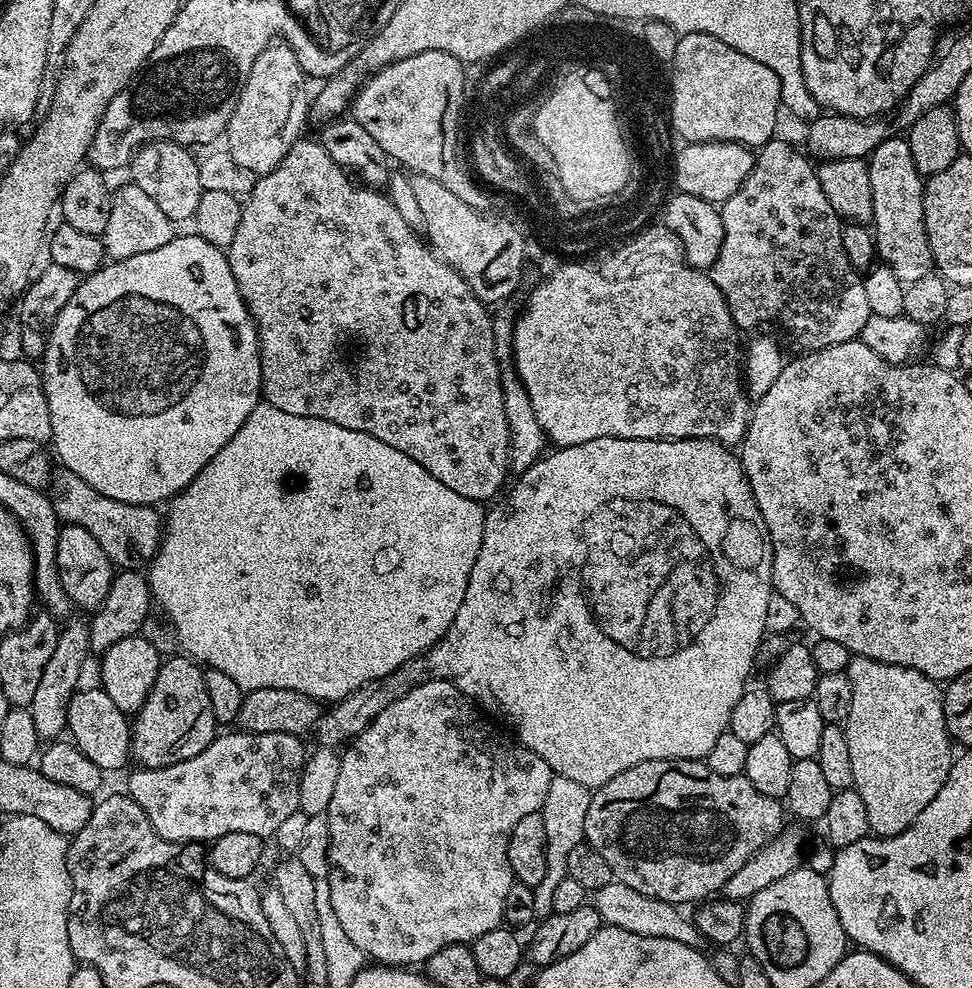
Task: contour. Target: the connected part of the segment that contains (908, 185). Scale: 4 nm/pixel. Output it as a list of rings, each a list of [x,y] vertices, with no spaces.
[[[893,134],[877,146],[867,157],[870,170],[870,190],[874,194],[874,214],[871,227],[874,229],[876,255],[898,279],[905,282],[933,275],[932,251],[924,221],[925,177],[910,158],[907,139]]]

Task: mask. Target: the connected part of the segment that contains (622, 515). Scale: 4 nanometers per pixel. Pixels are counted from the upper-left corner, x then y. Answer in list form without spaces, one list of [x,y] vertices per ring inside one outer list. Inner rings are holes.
[[[617,436],[594,438],[590,442],[571,444],[565,448],[557,447],[552,451],[541,456],[536,463],[531,464],[527,470],[515,477],[516,485],[512,489],[510,489],[511,487],[507,489],[507,492],[509,491],[508,497],[506,497],[506,492],[503,499],[496,502],[501,502],[501,504],[493,503],[491,505],[493,508],[489,507],[487,509],[484,518],[484,529],[482,530],[482,546],[478,550],[478,558],[474,558],[474,570],[470,570],[470,582],[466,586],[466,594],[462,598],[462,606],[458,606],[458,610],[454,614],[454,622],[450,622],[450,630],[446,630],[444,637],[433,648],[428,649],[423,656],[416,656],[410,662],[398,666],[398,670],[394,670],[382,678],[374,678],[362,686],[358,686],[358,690],[354,690],[354,694],[350,694],[346,698],[333,703],[329,707],[332,709],[329,712],[327,709],[321,715],[314,729],[314,736],[320,739],[319,743],[323,747],[336,750],[341,746],[347,745],[358,734],[362,734],[362,730],[366,730],[366,726],[370,726],[370,722],[374,722],[374,718],[378,718],[378,714],[382,714],[382,710],[386,710],[386,706],[390,706],[390,702],[398,702],[398,698],[402,698],[402,694],[410,694],[410,690],[414,690],[414,686],[426,682],[430,677],[434,680],[450,682],[462,695],[467,696],[473,704],[483,709],[489,717],[497,716],[497,718],[492,718],[495,718],[497,721],[505,720],[512,727],[510,729],[511,735],[519,743],[525,744],[534,754],[538,754],[538,758],[542,758],[542,762],[546,762],[550,766],[553,774],[562,778],[571,778],[574,782],[582,782],[582,786],[593,790],[601,788],[606,782],[610,782],[610,778],[622,774],[622,770],[630,770],[630,766],[634,766],[638,762],[646,762],[647,760],[704,760],[708,755],[710,746],[714,746],[714,742],[718,739],[718,734],[728,731],[730,714],[734,714],[734,705],[738,703],[738,698],[742,698],[745,688],[750,683],[748,675],[751,674],[752,670],[754,671],[756,651],[758,650],[760,640],[766,635],[766,602],[770,602],[774,591],[772,586],[772,539],[768,533],[766,522],[760,519],[760,511],[754,502],[754,494],[750,490],[750,482],[746,478],[744,467],[740,465],[739,455],[729,445],[719,444],[717,440],[635,440],[634,438],[618,438]],[[686,692],[688,692],[688,702],[690,702],[688,708],[690,708],[690,712],[688,712],[688,718],[682,716],[682,720],[678,718],[678,722],[676,722],[676,706],[674,706],[674,702],[678,702],[680,696],[686,698]],[[654,700],[658,702],[656,708],[650,706],[650,704],[654,704]],[[666,708],[668,708],[668,712],[674,710],[674,716],[672,714],[666,716],[664,714]],[[654,710],[658,714],[664,714],[664,716],[658,716],[658,718],[668,718],[668,720],[674,720],[674,722],[668,722],[668,728],[666,726],[664,728],[654,728],[654,724],[658,724],[658,720],[654,720]]]

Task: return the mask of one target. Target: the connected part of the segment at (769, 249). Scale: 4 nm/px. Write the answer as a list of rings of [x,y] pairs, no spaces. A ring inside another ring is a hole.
[[[773,138],[767,140],[755,153],[754,163],[746,182],[742,182],[739,190],[724,201],[720,208],[724,237],[722,238],[722,250],[718,254],[718,258],[712,263],[710,275],[714,286],[718,286],[718,290],[722,290],[726,306],[730,310],[732,320],[736,323],[737,329],[743,330],[745,333],[747,333],[746,331],[755,333],[757,330],[771,330],[773,333],[781,332],[794,347],[800,348],[796,350],[805,353],[817,352],[826,346],[838,346],[842,342],[857,339],[862,326],[866,326],[866,318],[872,316],[872,311],[866,299],[864,276],[853,268],[850,258],[846,258],[846,246],[842,246],[842,234],[844,233],[842,221],[837,216],[834,206],[830,206],[826,194],[822,194],[822,186],[816,177],[816,168],[813,161],[803,151],[801,151],[802,153],[800,151],[801,149],[795,144],[787,144]]]

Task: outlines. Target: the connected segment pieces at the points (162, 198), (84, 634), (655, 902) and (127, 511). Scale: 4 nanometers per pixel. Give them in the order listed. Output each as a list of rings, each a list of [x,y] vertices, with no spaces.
[[[149,140],[137,148],[130,165],[131,183],[134,183],[158,202],[166,218],[174,222],[191,221],[198,210],[198,198],[202,198],[204,188],[199,181],[200,160],[192,157],[187,147],[169,140]]]
[[[78,618],[65,623],[59,629],[60,637],[54,646],[54,654],[50,662],[46,662],[46,670],[42,670],[42,678],[38,681],[38,690],[34,694],[27,710],[33,716],[34,727],[39,739],[51,742],[61,735],[68,726],[68,703],[72,693],[81,687],[80,675],[84,672],[84,663],[92,652],[90,628]]]
[[[613,880],[596,890],[592,896],[592,903],[607,927],[627,930],[642,937],[668,938],[670,941],[678,941],[691,948],[702,950],[707,947],[705,937],[698,932],[695,923],[689,917],[686,919],[682,916],[683,911],[677,905],[640,894],[638,890],[631,889],[620,881]]]
[[[61,467],[51,473],[50,497],[57,518],[64,524],[77,524],[94,534],[98,546],[106,550],[110,562],[120,570],[136,570],[147,565],[160,549],[162,516],[151,504],[118,502],[118,498],[106,498],[98,494],[90,482],[82,482],[78,474]]]

